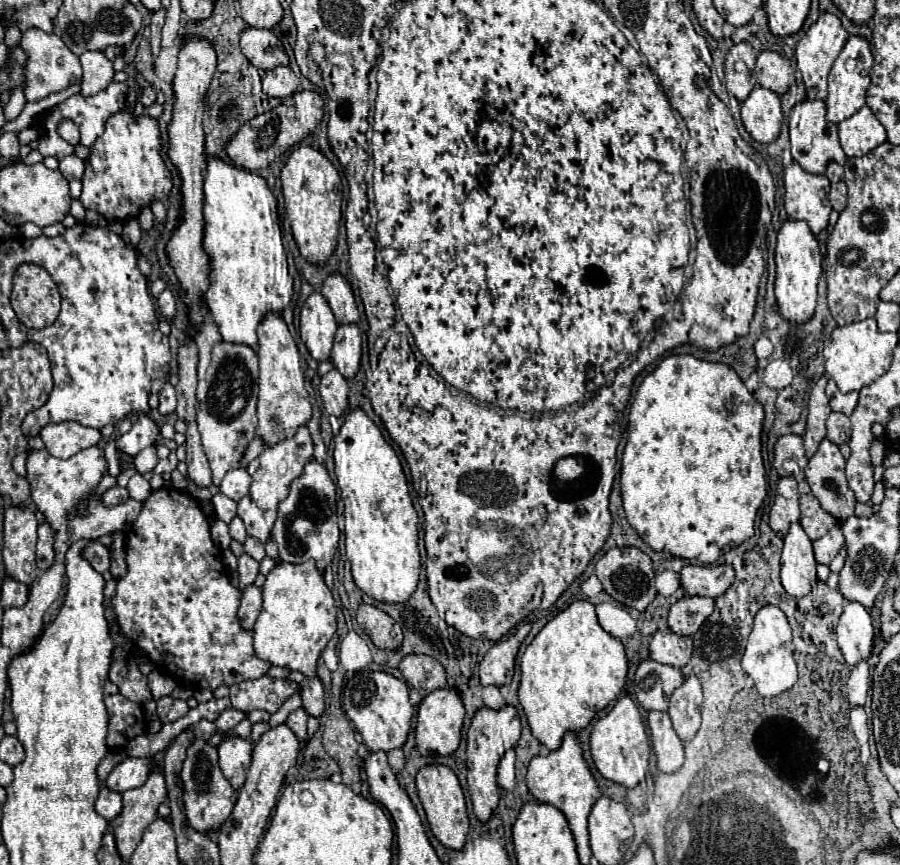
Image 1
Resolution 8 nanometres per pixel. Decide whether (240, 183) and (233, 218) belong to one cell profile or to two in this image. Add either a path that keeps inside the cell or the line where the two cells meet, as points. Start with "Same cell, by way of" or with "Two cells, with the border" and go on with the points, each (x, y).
Same cell, by way of (239, 198)

